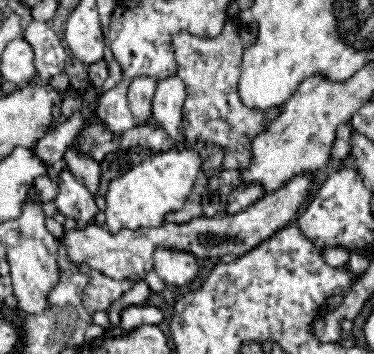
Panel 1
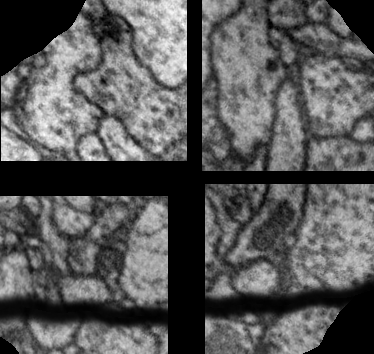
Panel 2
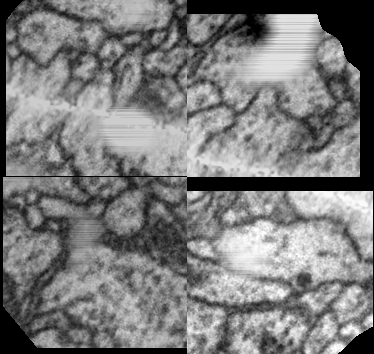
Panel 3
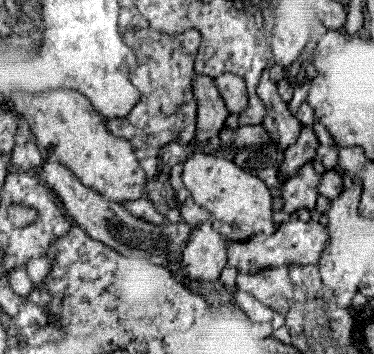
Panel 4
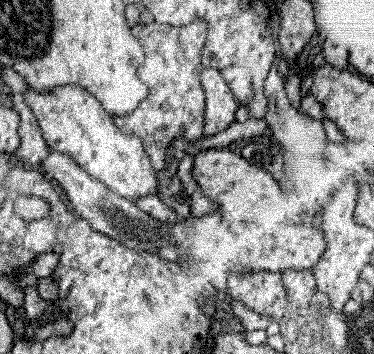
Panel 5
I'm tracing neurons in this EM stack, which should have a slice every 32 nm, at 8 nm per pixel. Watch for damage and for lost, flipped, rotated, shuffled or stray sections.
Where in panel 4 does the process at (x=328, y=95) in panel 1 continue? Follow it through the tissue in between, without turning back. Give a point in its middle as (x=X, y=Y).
(x=67, y=130)

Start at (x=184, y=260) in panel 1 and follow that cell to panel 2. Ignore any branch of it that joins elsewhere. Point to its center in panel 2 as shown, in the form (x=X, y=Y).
(x=260, y=280)

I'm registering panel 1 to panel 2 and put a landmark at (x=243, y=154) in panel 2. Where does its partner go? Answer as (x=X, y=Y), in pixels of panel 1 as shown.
(x=241, y=184)

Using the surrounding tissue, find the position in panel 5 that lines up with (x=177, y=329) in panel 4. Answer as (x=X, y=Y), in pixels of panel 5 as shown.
(x=168, y=334)

